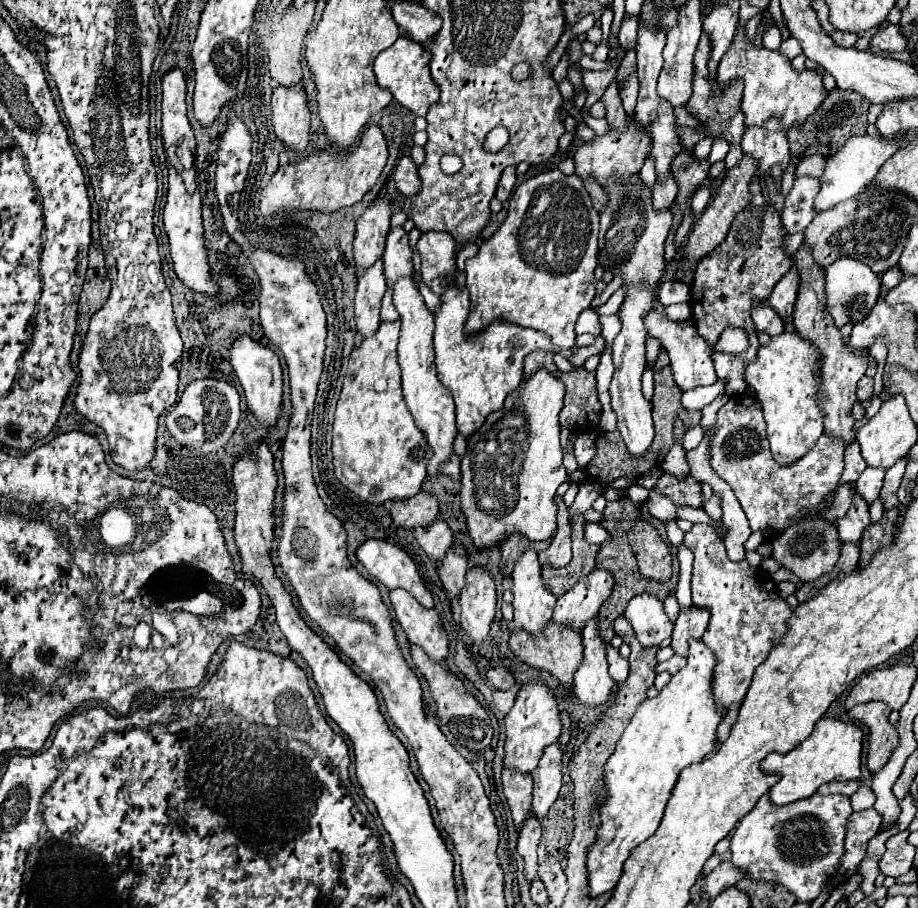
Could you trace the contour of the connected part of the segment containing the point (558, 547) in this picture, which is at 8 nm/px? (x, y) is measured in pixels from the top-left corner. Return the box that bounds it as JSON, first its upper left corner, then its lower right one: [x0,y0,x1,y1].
[539,502,571,568]

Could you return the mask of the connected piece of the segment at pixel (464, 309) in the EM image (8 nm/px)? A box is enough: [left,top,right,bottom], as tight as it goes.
[435,284,571,438]

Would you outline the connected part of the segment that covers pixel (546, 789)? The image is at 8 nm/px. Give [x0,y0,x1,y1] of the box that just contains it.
[531,744,561,820]

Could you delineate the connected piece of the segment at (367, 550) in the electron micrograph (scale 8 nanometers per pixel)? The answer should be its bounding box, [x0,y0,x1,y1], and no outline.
[355,538,433,608]

